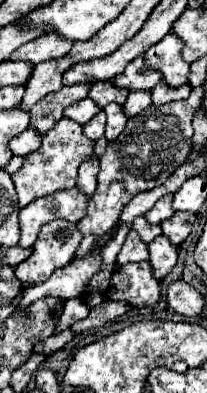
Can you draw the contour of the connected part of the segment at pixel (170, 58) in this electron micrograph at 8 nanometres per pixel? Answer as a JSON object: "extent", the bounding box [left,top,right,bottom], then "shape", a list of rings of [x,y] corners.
{"extent":[144,33,190,87],"shape":[[[168,33],[164,41],[152,45],[152,49],[144,53],[146,65],[150,69],[160,71],[164,81],[170,87],[182,87],[188,83],[190,65],[186,65],[186,61],[182,59],[182,47],[184,43],[180,41],[180,37],[176,37],[174,33]]]}

